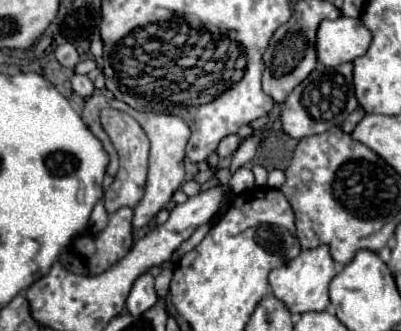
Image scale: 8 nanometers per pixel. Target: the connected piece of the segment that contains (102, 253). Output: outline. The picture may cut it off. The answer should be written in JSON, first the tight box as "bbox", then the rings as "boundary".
{"bbox":[75,208,133,274],"boundary":[[[119,208],[109,216],[109,224],[97,236],[83,234],[75,240],[79,256],[85,258],[89,274],[101,274],[117,264],[133,244],[131,232],[131,208]]]}

